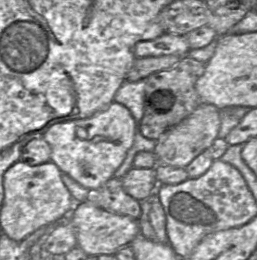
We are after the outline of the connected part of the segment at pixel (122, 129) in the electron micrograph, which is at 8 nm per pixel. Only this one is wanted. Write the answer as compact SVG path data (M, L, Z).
M115 101L89 118L56 123L43 134L51 148L51 162L88 190L101 187L114 176L133 145L134 136L135 120L131 112Z

